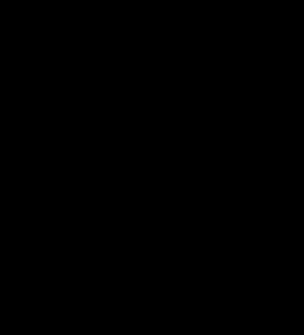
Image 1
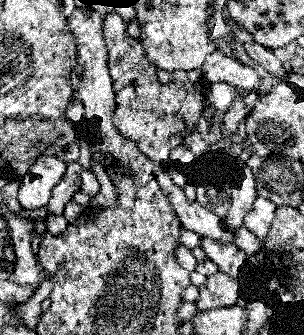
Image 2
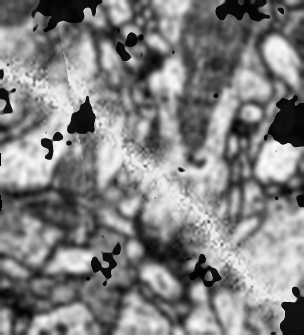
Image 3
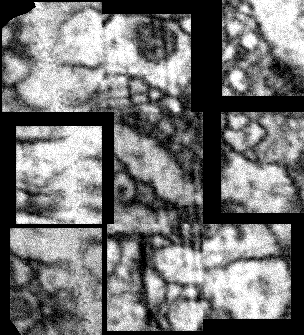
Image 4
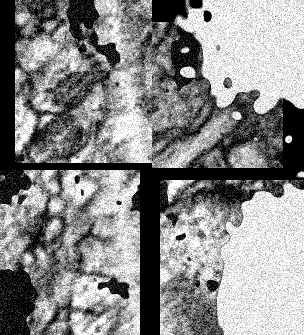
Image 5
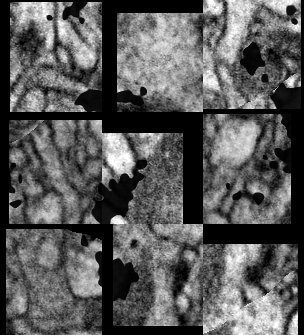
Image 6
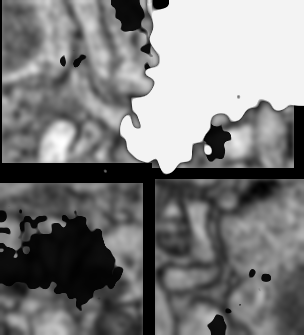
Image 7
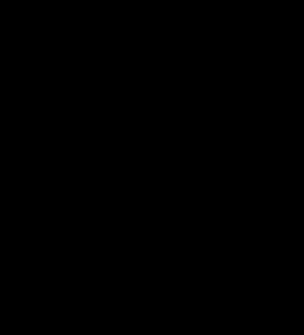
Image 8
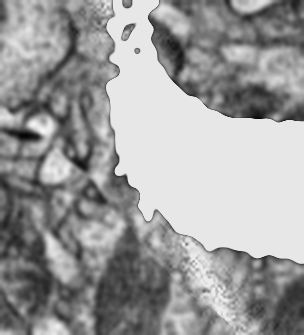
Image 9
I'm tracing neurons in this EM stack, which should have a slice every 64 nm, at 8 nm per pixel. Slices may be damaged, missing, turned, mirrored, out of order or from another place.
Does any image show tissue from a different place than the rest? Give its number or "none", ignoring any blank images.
4

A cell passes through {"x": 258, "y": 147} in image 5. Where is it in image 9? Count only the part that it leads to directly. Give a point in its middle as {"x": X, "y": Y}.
{"x": 58, "y": 168}

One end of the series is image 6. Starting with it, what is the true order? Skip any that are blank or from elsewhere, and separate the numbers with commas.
6, 3, 9, 2, 7, 5

